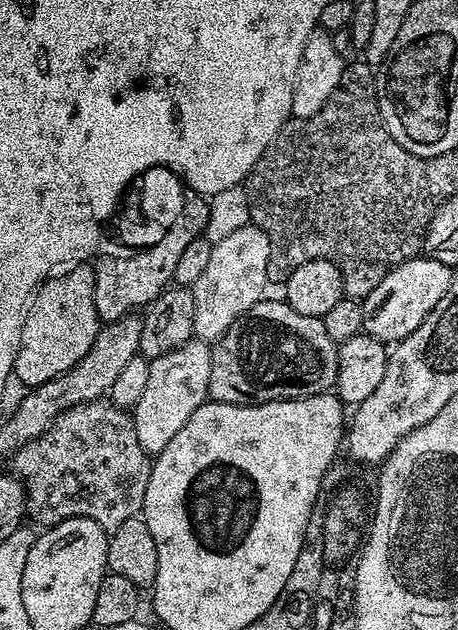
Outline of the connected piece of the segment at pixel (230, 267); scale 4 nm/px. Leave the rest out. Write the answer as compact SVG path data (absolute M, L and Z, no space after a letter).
M247 225L236 229L236 233L224 237L224 241L209 248L210 256L192 284L194 312L192 313L193 334L202 341L221 339L235 321L249 315L257 303L263 302L262 290L268 287L266 266L270 256L270 242L260 228Z

